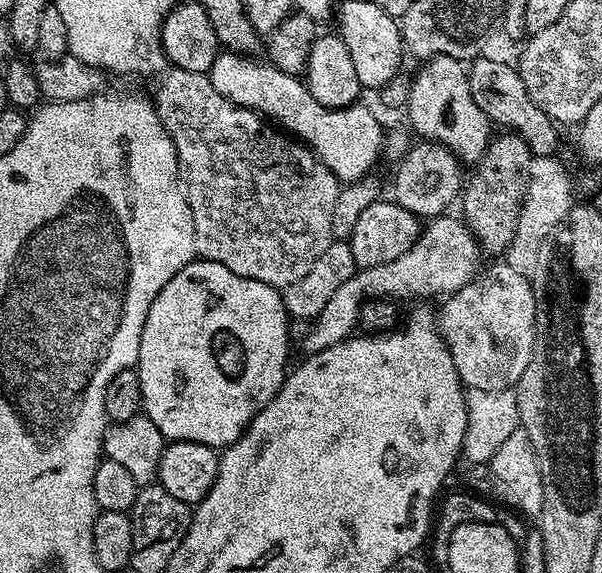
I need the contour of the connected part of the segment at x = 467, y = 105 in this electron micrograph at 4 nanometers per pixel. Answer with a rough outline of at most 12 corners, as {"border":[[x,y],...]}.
{"border":[[448,56],[413,75],[409,129],[476,164],[492,123],[467,67]]}

